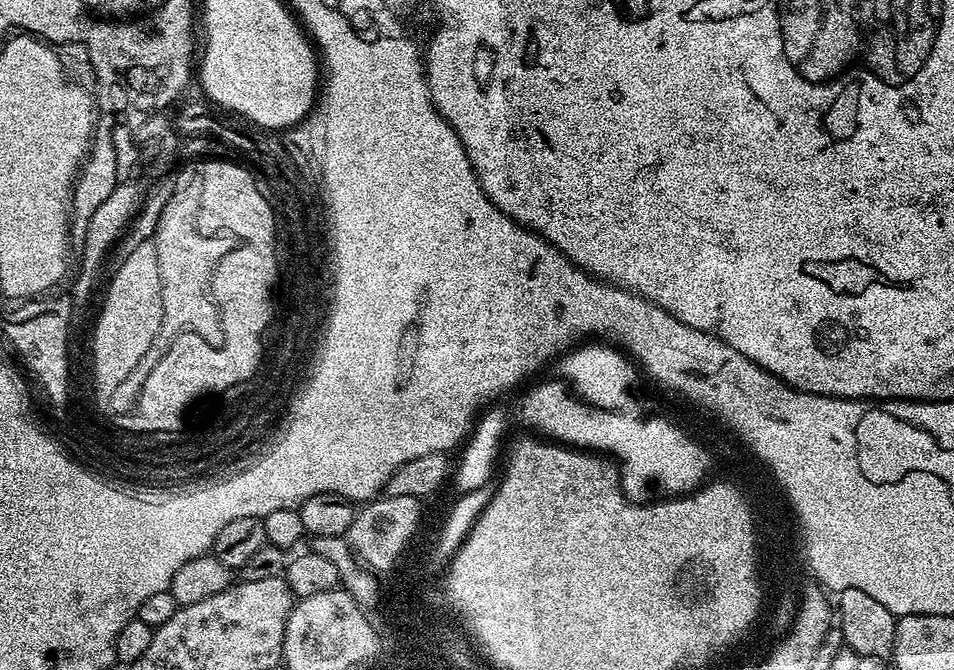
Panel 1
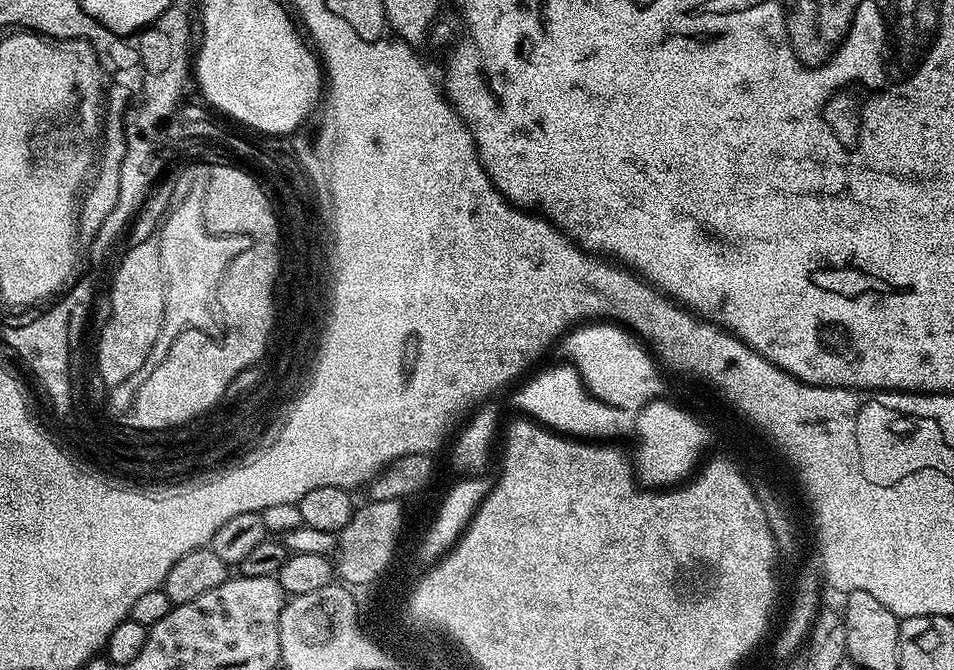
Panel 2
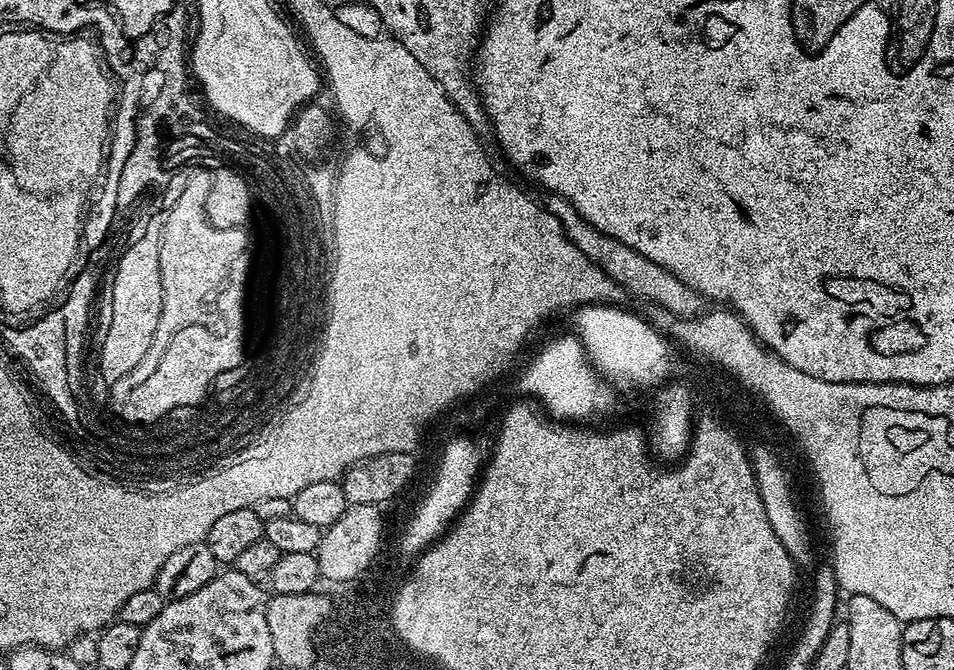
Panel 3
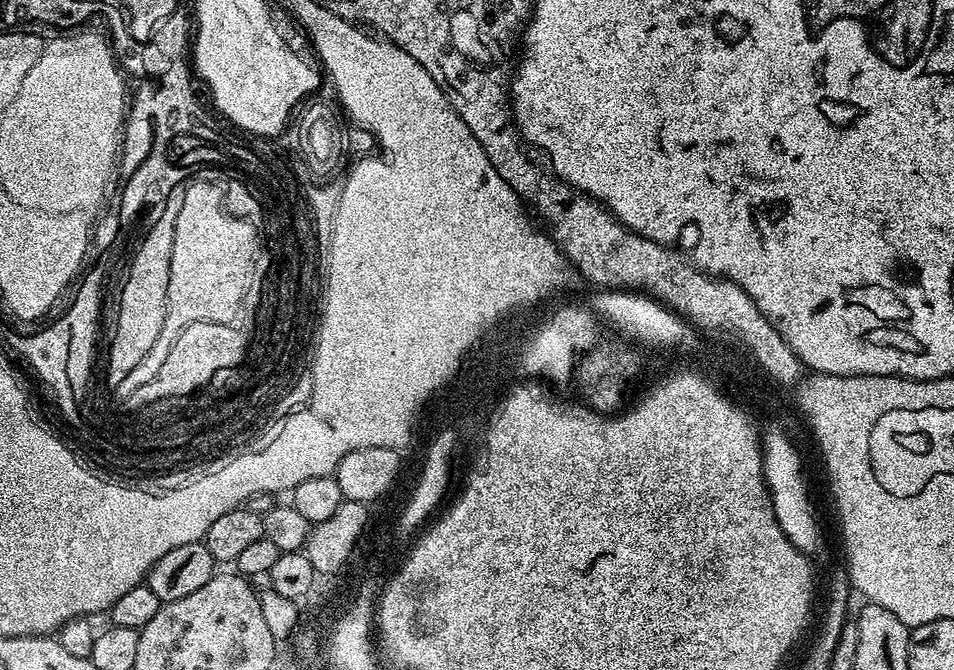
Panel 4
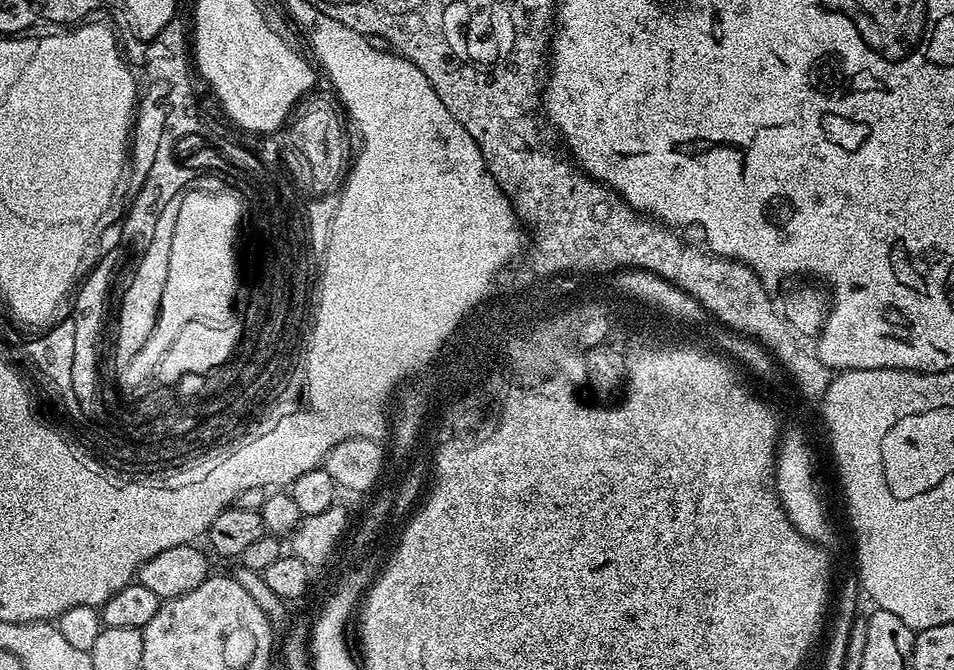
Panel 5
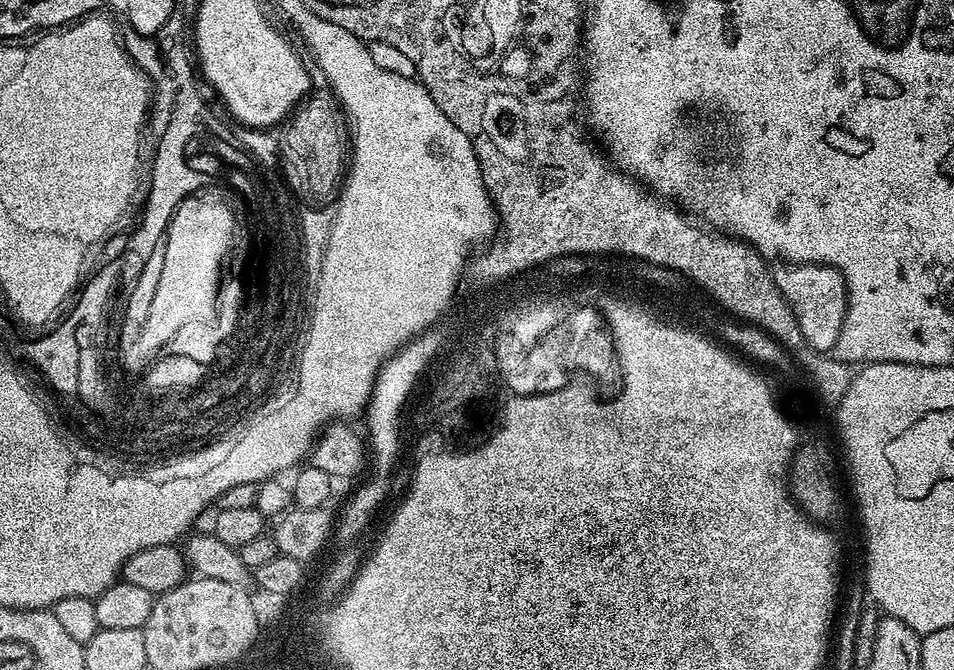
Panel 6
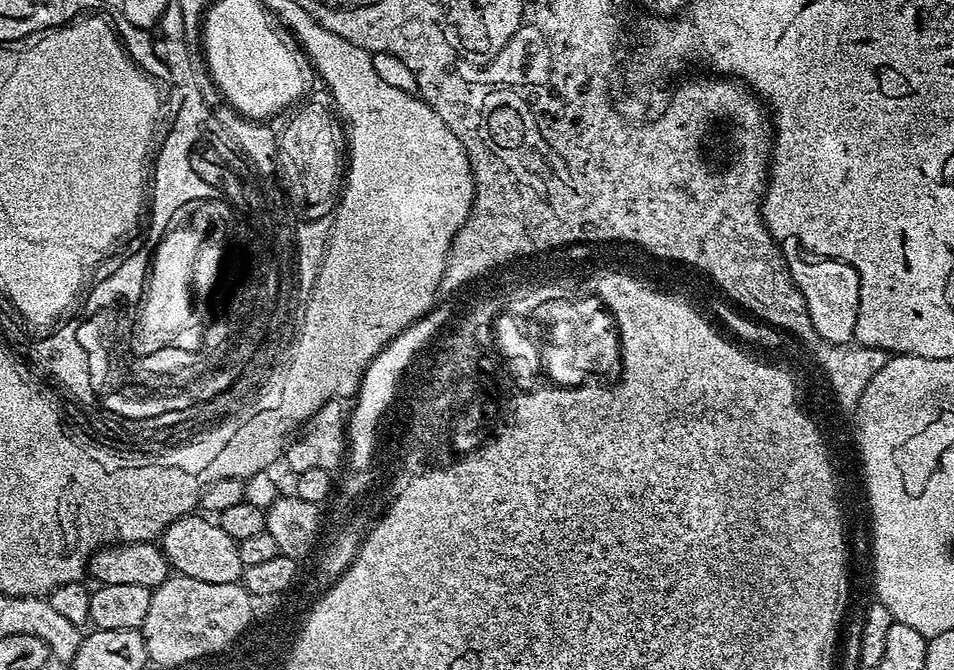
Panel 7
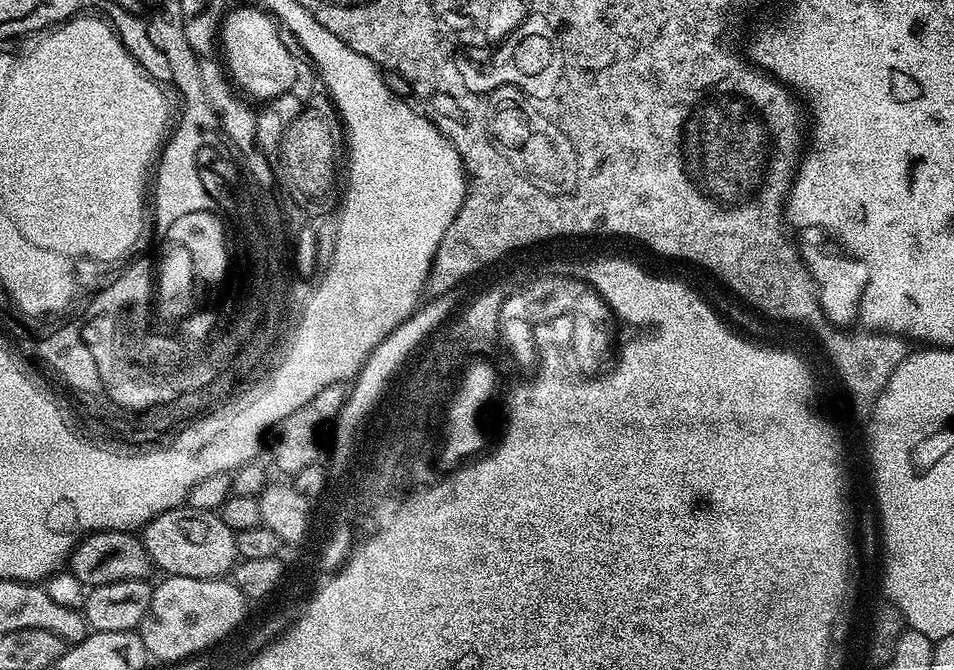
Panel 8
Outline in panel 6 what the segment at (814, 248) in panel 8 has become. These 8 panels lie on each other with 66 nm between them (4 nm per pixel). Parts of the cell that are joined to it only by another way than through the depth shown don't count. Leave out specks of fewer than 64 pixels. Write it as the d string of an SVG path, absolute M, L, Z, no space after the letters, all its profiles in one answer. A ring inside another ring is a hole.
M780 262L773 267L772 277L779 292L791 306L807 344L816 352L826 354L833 351L848 308L848 292L840 272L823 264Z

